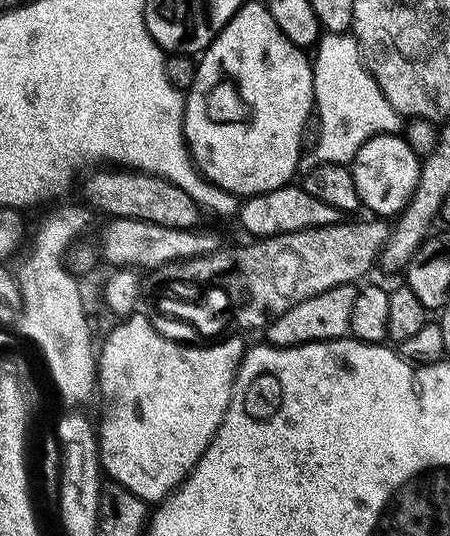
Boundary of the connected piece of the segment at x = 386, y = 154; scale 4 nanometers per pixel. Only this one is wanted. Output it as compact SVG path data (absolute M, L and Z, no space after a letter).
M390 134L388 136L371 138L357 151L357 157L354 158L351 165L351 171L355 178L355 186L359 190L359 198L362 205L366 209L369 207L373 211L370 213L376 214L378 217L396 217L404 210L416 188L416 183L419 182L421 163L422 161L418 159L418 156L412 152L411 146L400 135Z

